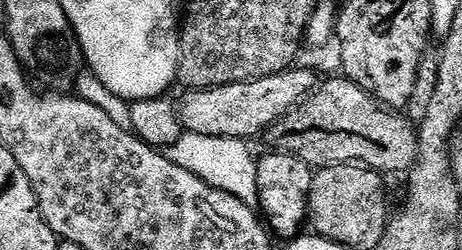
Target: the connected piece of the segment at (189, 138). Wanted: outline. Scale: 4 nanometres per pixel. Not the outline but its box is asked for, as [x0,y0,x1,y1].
[168,133,257,205]

